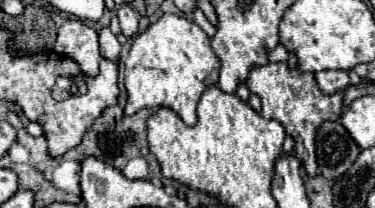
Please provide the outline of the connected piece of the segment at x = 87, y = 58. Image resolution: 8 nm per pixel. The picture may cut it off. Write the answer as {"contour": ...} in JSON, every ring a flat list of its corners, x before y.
{"contour":[[66,20,58,30,54,50,58,54,76,60,86,76,90,78,98,76,98,62,100,62,98,34,94,32,94,28,86,26,84,22]]}

